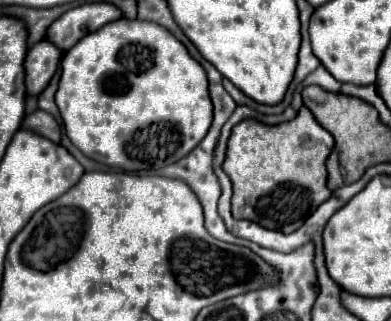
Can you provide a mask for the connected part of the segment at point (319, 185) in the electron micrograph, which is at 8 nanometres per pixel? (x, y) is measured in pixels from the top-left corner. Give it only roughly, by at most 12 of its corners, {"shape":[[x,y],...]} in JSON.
{"shape":[[294,120],[232,128],[232,216],[290,234],[330,198],[334,138]]}

